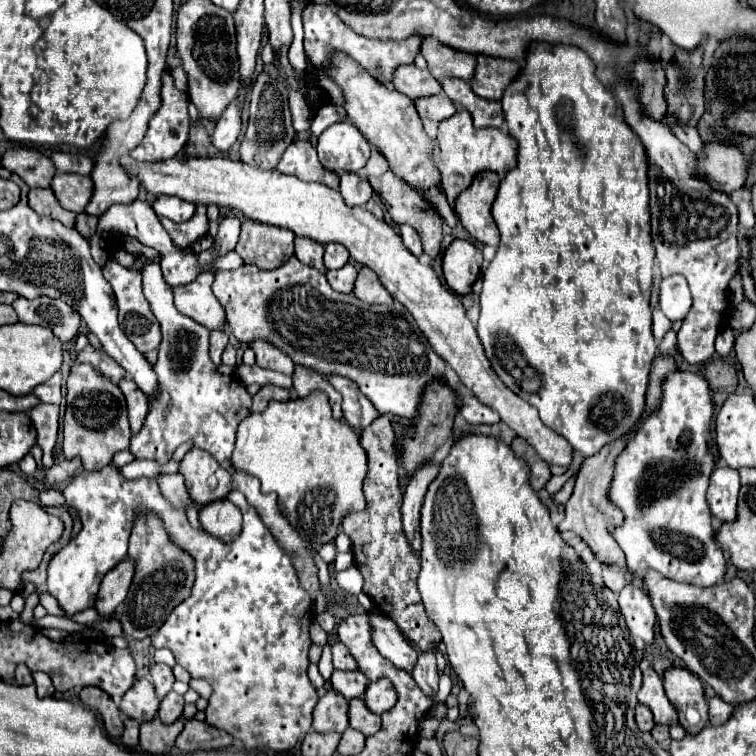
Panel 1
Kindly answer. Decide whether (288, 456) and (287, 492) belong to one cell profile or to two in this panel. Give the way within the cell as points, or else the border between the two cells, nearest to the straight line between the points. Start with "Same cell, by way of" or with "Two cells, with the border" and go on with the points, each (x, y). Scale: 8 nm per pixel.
Same cell, by way of (293, 474)

